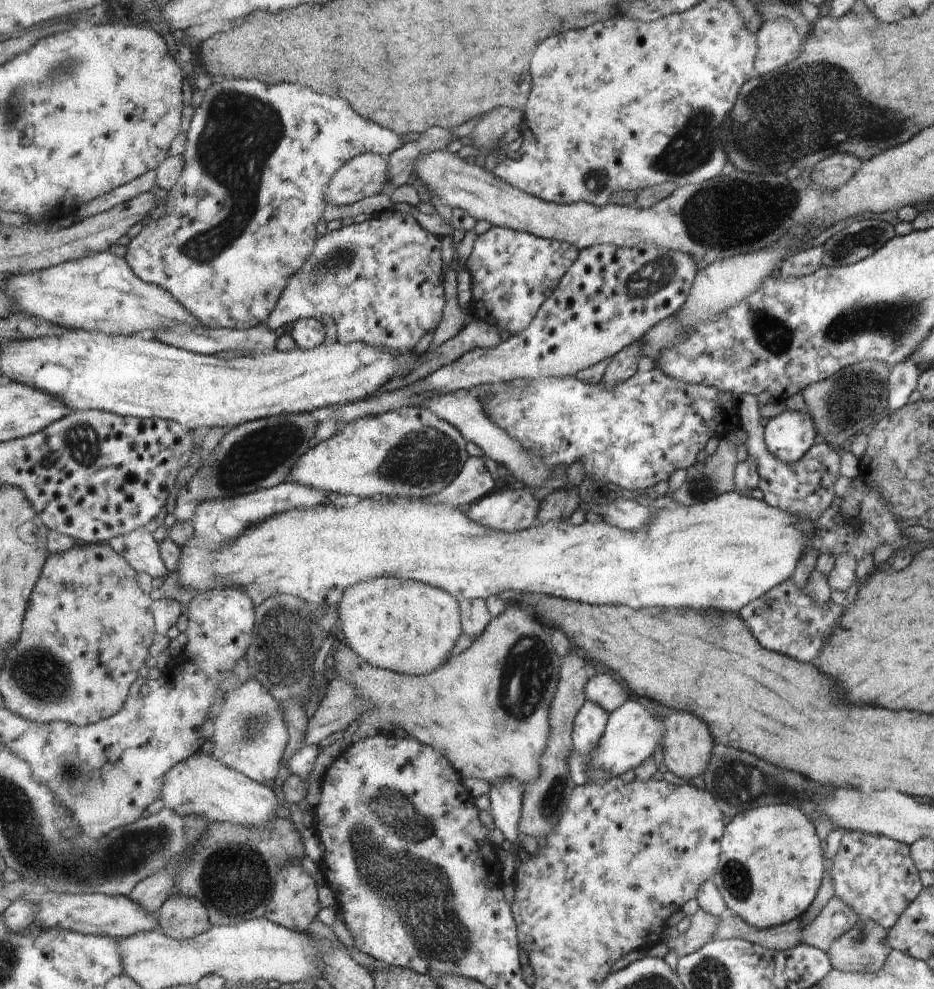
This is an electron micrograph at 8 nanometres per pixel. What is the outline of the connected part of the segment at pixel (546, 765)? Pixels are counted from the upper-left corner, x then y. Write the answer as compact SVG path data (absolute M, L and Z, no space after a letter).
M568 652L563 656L560 684L556 696L552 702L550 712L550 740L540 758L541 772L533 782L524 784L524 808L521 811L519 829L521 834L528 834L535 837L542 845L556 823L561 820L566 810L572 791L575 789L575 782L569 773L569 756L573 751L573 740L571 732L576 713L587 700L585 695L585 684L596 674L596 668L586 662L582 656Z

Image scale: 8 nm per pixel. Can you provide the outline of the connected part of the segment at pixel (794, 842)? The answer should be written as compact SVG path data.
M778 803L748 809L742 812L742 816L727 820L721 840L720 862L710 876L710 882L718 887L728 914L736 915L759 929L767 929L800 918L814 902L822 874L824 854L814 826L800 810L796 810L796 806Z

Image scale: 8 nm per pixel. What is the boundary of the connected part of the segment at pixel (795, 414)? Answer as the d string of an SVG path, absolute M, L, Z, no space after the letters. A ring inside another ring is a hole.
M806 409L786 410L768 419L763 435L770 454L783 463L796 463L814 444L816 422Z

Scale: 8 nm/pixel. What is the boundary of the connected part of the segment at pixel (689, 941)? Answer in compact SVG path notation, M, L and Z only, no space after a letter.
M702 909L690 917L690 928L684 934L673 938L668 932L663 933L663 943L668 944L669 952L673 950L679 957L697 951L702 945L716 939L715 934L722 920L722 917L708 914Z

